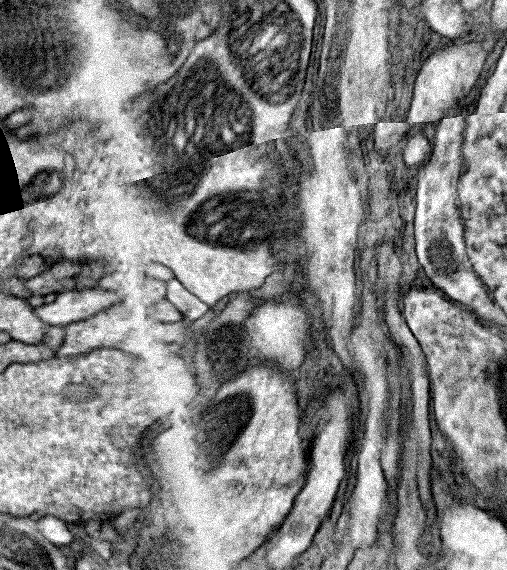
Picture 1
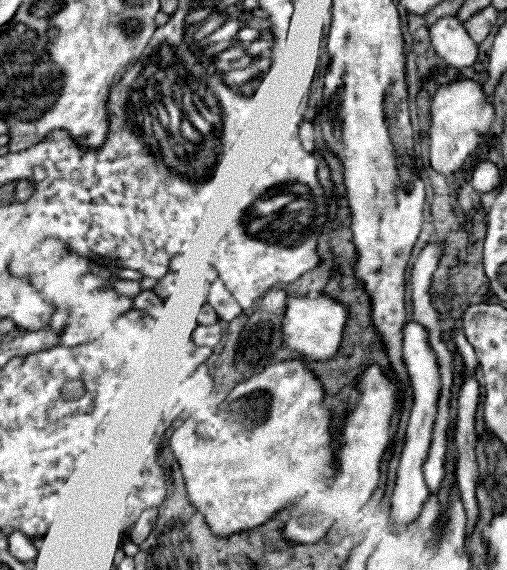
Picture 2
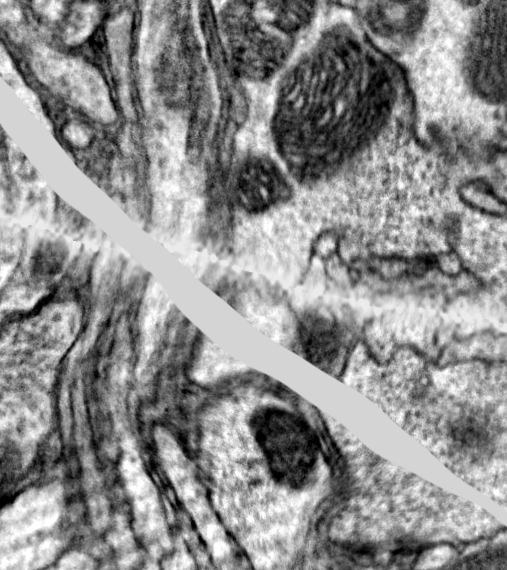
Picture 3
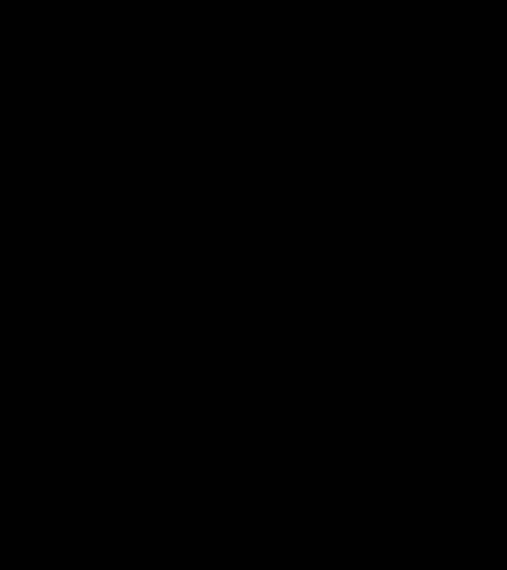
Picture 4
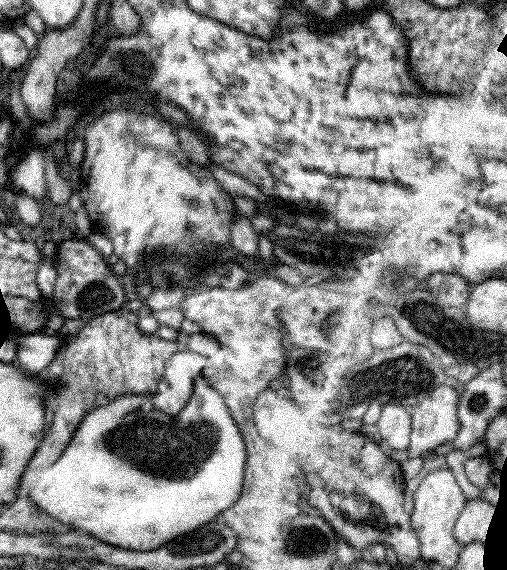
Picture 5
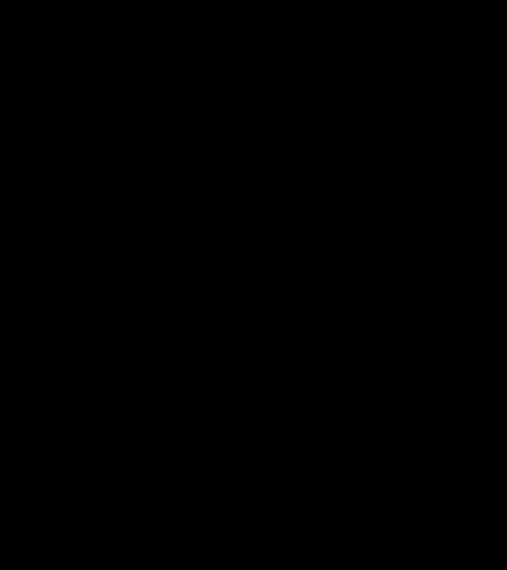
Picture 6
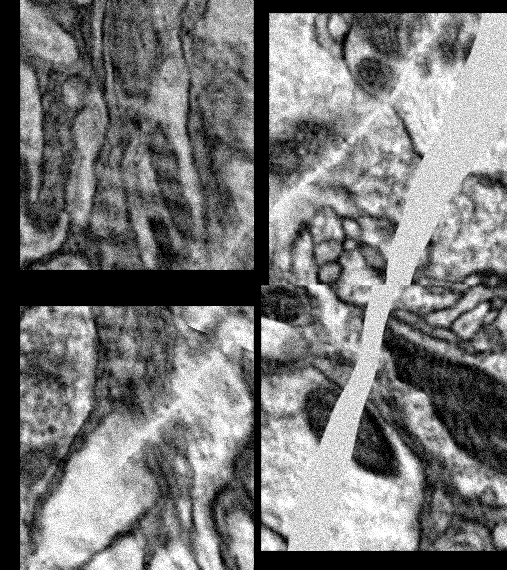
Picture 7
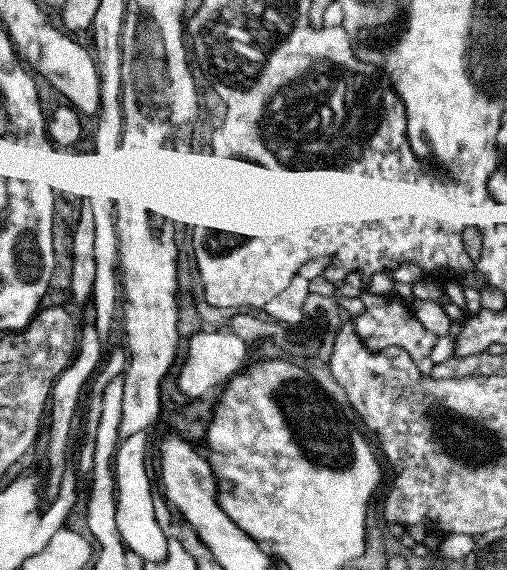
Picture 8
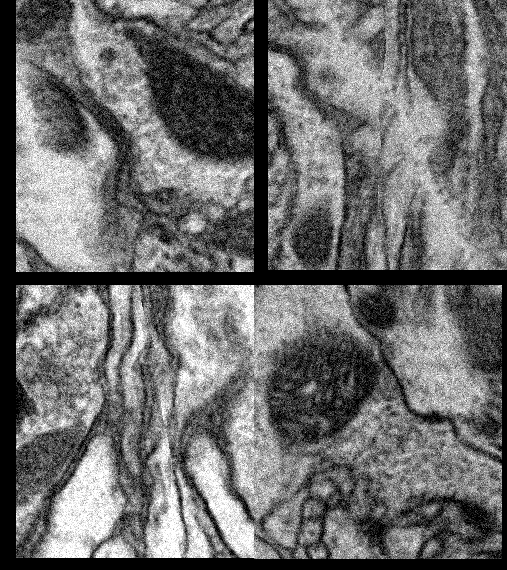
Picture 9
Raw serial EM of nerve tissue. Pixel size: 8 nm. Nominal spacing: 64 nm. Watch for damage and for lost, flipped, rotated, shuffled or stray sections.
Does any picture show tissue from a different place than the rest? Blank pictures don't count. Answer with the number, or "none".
5

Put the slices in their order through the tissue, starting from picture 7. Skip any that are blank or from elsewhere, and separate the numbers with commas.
7, 9, 8, 3, 1, 2

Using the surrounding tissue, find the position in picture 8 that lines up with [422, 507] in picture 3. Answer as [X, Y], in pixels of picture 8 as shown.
[442, 494]

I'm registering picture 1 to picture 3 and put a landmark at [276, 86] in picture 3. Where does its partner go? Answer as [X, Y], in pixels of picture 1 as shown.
[255, 114]

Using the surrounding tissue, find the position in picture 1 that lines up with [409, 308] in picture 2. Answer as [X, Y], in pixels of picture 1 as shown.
[362, 303]

